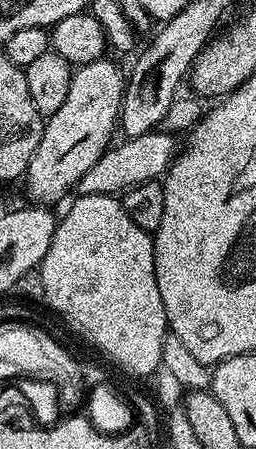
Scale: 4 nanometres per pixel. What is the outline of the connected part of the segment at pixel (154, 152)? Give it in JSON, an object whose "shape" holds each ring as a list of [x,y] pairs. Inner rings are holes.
{"shape":[[[154,130],[147,134],[122,139],[122,141],[122,144],[114,143],[106,148],[99,162],[95,162],[95,166],[91,166],[91,170],[87,170],[83,178],[79,178],[75,187],[77,196],[87,194],[112,196],[124,193],[125,189],[133,188],[136,184],[142,184],[148,180],[160,181],[169,171],[169,166],[173,163],[174,155],[179,148],[179,144],[176,144],[165,130]]]}

